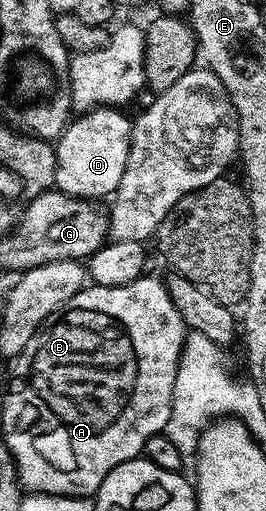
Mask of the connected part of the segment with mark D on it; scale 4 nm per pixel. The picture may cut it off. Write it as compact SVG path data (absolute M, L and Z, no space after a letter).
M100 106L76 115L68 123L60 134L58 140L54 141L56 154L56 178L54 187L60 192L85 198L86 200L102 201L103 196L110 197L121 182L121 174L125 174L125 162L129 162L129 146L131 145L132 117L126 116L126 111L115 106Z

